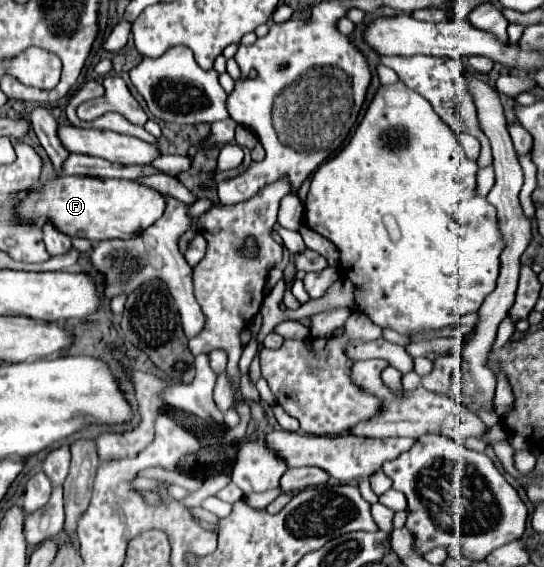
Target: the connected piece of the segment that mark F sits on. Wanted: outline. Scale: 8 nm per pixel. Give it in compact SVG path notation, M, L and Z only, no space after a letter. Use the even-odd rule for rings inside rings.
M63 175L59 181L39 181L35 191L17 205L17 213L25 221L37 221L41 215L51 217L57 229L69 237L85 237L93 243L105 239L131 239L153 225L165 211L165 197L137 181L127 179L95 179L83 175Z

